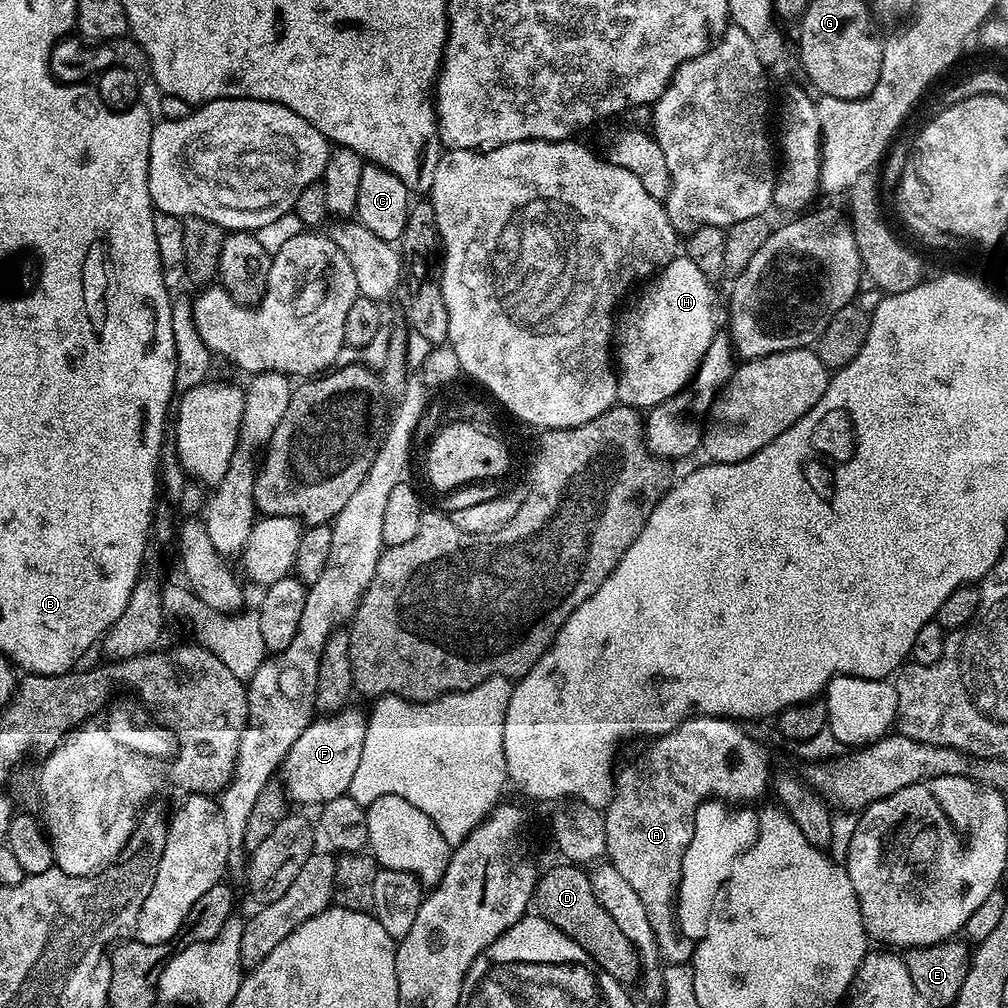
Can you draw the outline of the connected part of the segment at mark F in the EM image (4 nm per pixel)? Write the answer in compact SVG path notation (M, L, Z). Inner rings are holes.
M347 706L332 715L321 715L298 734L298 742L290 746L282 765L282 787L291 803L316 804L326 802L347 793L358 761L362 758L362 745L366 742L368 716L354 706Z

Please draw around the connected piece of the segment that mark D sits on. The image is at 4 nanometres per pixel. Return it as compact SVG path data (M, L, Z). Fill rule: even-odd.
M561 863L557 868L550 869L545 876L543 873L536 881L534 904L540 907L537 908L539 915L562 930L565 938L578 942L580 948L586 950L586 954L594 958L596 965L610 974L612 980L618 981L621 986L632 986L635 980L637 983L642 976L642 965L634 942L622 934L618 922L614 922L614 918L606 914L602 902L594 898L591 875L574 863Z

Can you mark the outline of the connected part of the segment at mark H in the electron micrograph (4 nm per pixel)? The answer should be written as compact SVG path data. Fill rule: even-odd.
M687 254L677 255L669 264L665 264L655 276L651 277L643 285L644 288L640 292L640 297L629 306L628 309L621 311L614 320L614 364L618 369L616 372L616 398L623 407L635 408L637 410L647 410L658 406L662 402L666 402L670 398L674 398L674 394L678 394L686 385L692 381L693 374L698 370L698 366L702 362L702 354L706 354L710 342L716 337L718 325L716 325L716 312L712 309L712 288L710 285L710 277L702 274L702 270L698 270L698 266L694 266L694 262Z

